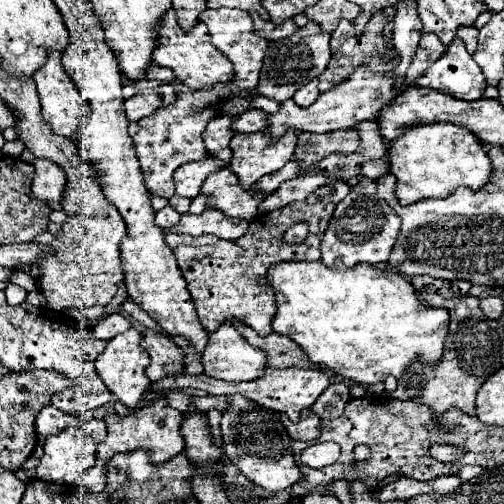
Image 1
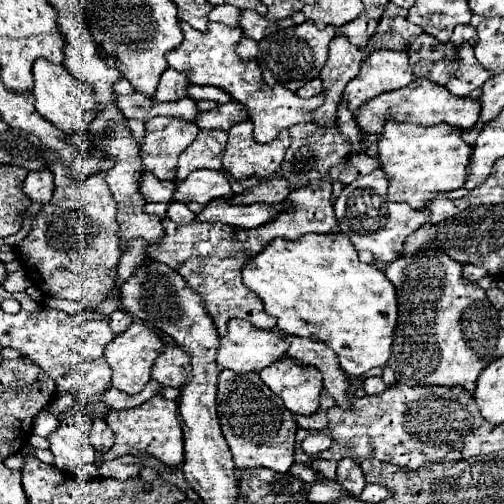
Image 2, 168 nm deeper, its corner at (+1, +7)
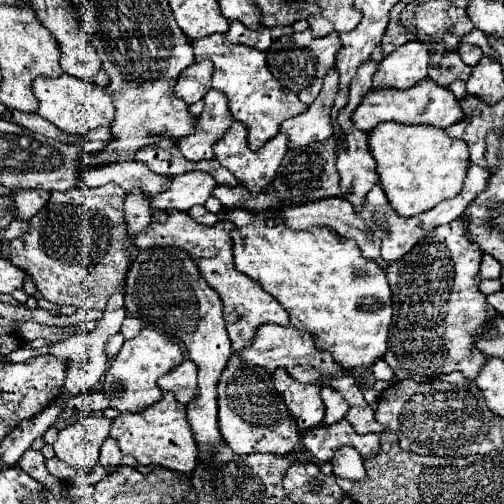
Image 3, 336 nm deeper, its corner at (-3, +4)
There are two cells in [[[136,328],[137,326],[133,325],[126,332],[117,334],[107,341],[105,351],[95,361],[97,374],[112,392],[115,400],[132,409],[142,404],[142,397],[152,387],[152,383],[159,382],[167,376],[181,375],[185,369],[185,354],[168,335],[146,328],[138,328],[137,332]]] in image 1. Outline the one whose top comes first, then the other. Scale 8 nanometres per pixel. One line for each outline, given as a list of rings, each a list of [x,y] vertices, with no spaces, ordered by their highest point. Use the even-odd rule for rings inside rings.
[[[133,325],[132,328],[117,334],[111,340],[107,341],[105,351],[97,357],[95,367],[97,374],[103,380],[107,389],[112,392],[115,400],[121,401],[126,407],[135,409],[137,405],[142,404],[143,395],[152,387],[152,382],[146,376],[146,368],[150,364],[149,353],[142,348],[141,341],[144,337],[142,330]]]
[[[152,329],[142,330],[142,348],[149,353],[150,364],[146,368],[146,376],[152,383],[159,382],[167,376],[178,376],[184,373],[185,354],[168,335]]]

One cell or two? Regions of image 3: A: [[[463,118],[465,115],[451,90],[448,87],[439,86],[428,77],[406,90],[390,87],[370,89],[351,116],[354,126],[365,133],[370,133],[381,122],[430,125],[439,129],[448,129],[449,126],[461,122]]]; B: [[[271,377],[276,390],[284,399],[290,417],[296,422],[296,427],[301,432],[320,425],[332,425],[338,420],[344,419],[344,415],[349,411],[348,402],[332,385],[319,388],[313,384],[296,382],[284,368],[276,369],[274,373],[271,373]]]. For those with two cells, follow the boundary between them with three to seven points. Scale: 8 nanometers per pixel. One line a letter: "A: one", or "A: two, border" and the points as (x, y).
A: one
B: two, border (321, 388), (320, 396), (324, 404), (322, 424)

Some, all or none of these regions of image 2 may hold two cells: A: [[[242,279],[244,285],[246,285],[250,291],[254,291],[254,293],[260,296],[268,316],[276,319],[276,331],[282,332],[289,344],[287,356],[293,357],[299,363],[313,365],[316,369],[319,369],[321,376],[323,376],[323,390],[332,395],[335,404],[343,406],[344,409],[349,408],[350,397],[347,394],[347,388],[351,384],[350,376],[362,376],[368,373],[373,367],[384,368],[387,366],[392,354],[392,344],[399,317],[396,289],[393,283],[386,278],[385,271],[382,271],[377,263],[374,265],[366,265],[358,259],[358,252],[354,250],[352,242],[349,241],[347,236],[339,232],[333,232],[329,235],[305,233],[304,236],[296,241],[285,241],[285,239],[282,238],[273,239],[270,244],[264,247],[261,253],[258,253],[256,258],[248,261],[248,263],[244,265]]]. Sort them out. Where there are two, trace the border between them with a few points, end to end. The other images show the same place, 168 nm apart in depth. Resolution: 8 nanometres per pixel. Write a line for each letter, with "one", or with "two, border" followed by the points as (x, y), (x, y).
A: two, border (284, 334), (295, 334), (323, 342), (335, 354), (339, 366), (349, 377)

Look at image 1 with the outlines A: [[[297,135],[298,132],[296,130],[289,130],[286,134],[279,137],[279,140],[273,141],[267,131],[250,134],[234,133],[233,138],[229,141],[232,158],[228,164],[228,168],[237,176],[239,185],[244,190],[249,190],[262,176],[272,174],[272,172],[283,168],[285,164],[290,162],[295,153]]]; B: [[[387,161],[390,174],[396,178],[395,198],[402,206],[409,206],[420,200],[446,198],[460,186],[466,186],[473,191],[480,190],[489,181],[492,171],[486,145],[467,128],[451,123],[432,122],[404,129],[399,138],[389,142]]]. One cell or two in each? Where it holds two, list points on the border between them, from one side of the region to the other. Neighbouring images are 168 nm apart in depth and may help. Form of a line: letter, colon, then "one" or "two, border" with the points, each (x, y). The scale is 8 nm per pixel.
A: one
B: one

